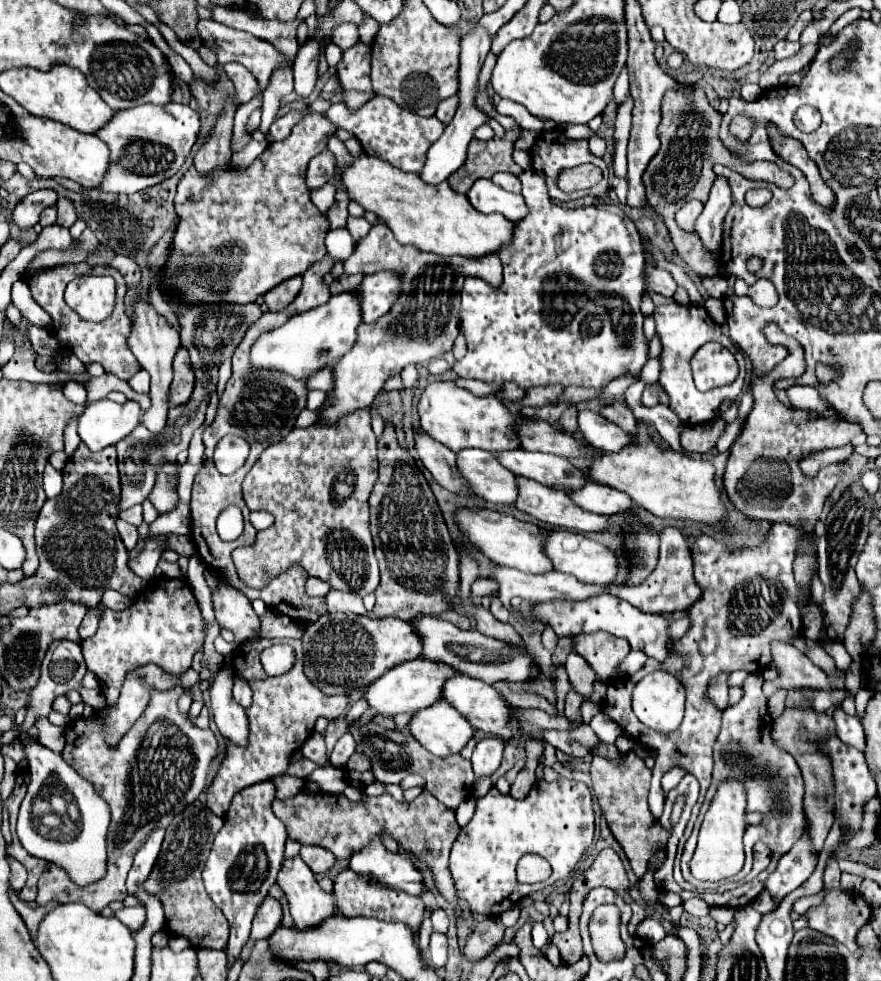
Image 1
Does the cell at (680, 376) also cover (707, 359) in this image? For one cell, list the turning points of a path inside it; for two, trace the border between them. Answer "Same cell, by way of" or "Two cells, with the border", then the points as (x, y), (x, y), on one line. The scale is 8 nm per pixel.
Two cells, with the border (690, 360), (691, 371), (693, 372), (693, 379), (697, 389), (701, 392), (707, 392), (709, 389), (716, 387)

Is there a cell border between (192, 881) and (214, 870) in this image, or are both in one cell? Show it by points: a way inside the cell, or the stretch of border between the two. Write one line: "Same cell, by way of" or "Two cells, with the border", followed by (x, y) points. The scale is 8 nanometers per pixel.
Two cells, with the border (223, 817), (224, 825), (219, 834), (216, 834), (209, 858), (203, 867), (202, 878), (211, 901), (214, 901), (214, 904), (224, 913), (229, 924)

